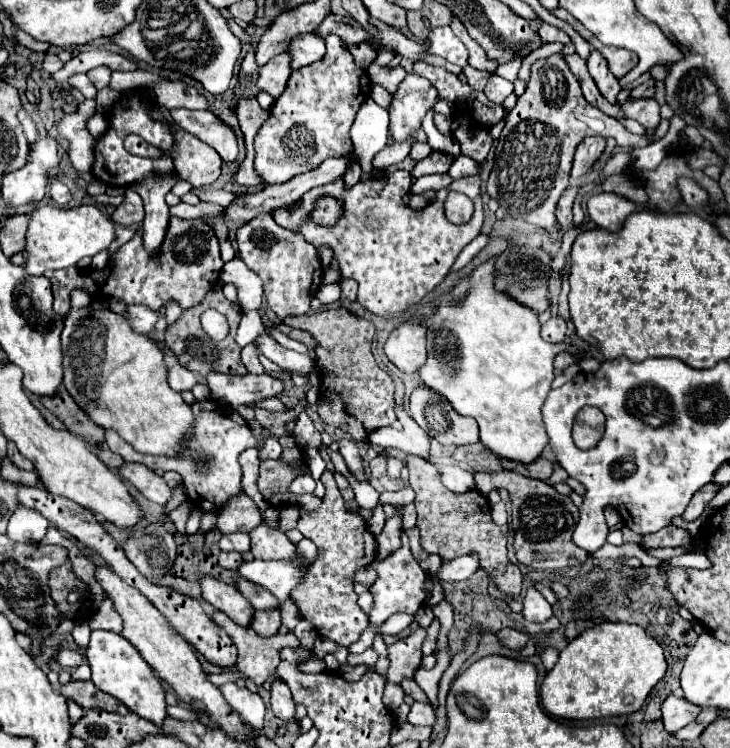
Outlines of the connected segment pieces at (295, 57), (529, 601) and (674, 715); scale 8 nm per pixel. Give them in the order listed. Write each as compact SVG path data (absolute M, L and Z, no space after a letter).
M314 32L300 34L298 38L294 38L290 42L288 50L292 54L292 68L294 70L320 60L324 56L324 52L326 52L324 38L318 38L318 34L314 34Z
M528 588L522 614L528 622L546 622L552 616L552 606L536 588Z
M668 696L662 702L662 722L664 722L666 732L676 732L676 730L684 728L698 716L698 712L700 712L700 708L686 702L684 698Z

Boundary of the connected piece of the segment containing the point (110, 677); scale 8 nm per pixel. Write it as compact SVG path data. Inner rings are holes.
M92 630L90 642L86 646L86 660L92 668L92 682L98 686L98 690L118 698L138 716L156 722L156 726L162 726L164 718L168 718L166 690L154 670L124 636L110 630Z

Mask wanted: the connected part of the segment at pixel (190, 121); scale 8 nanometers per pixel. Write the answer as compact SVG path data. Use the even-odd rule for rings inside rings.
M174 108L172 120L186 132L194 134L198 140L212 146L224 162L232 164L238 156L238 144L234 130L224 124L216 114L210 110L186 110L186 108Z

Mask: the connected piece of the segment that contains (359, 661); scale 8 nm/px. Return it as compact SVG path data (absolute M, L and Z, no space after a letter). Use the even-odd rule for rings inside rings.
M372 646L360 656L352 656L352 654L348 656L350 666L368 666L370 670L376 670L376 662L378 662L378 654L376 654L376 650Z

